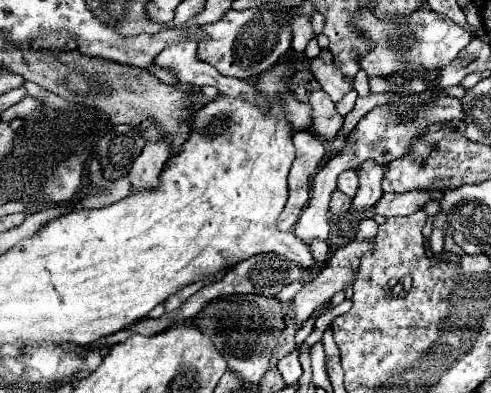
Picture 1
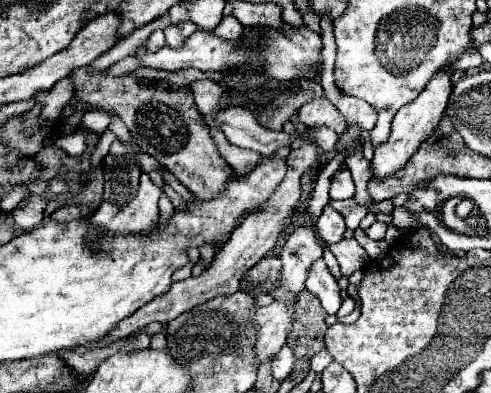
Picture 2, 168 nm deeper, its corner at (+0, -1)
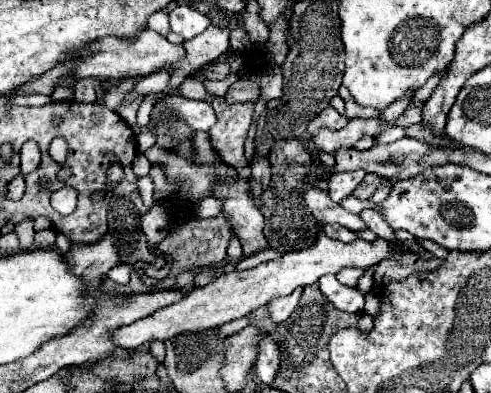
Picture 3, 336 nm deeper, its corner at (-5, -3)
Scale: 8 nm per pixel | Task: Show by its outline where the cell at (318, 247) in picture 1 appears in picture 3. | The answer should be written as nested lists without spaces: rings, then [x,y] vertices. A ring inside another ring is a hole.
[[[342,268],[338,274],[336,274],[336,278],[344,284],[344,286],[356,286],[356,282],[358,282],[358,278],[364,274],[364,270],[362,268]]]

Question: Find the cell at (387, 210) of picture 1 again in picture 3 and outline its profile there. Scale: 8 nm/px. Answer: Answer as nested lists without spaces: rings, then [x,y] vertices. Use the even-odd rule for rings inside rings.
[[[310,188],[304,194],[304,200],[306,200],[310,212],[314,214],[314,218],[320,224],[340,224],[340,226],[346,226],[346,228],[350,228],[354,232],[366,230],[366,222],[358,214],[352,214],[346,208],[342,208],[338,202],[334,202],[330,198],[328,190]]]

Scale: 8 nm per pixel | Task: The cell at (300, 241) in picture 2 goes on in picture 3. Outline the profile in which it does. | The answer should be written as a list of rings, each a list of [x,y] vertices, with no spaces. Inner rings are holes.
[[[296,288],[292,294],[288,296],[278,296],[270,302],[270,316],[274,322],[284,322],[298,306],[298,300],[300,300],[300,294],[302,294],[302,288]]]

